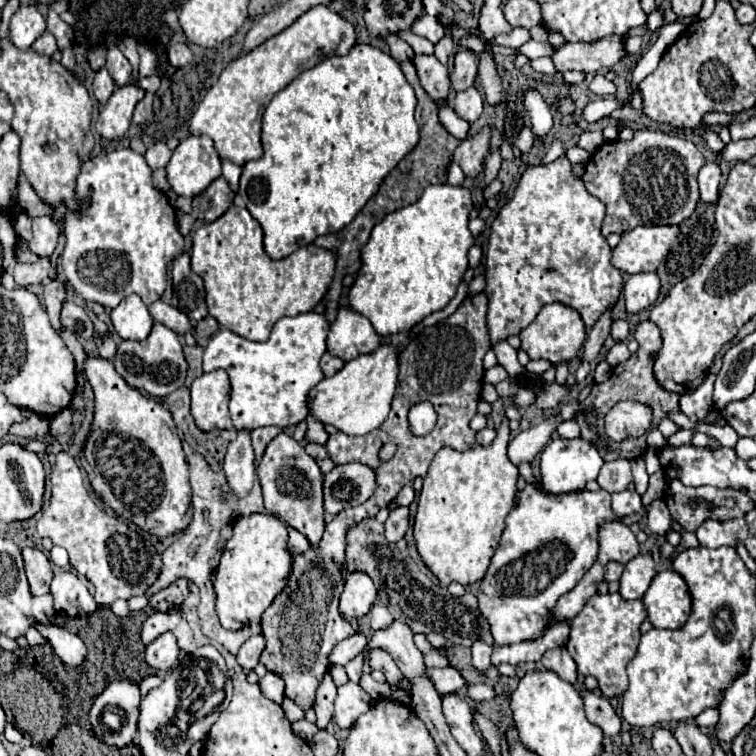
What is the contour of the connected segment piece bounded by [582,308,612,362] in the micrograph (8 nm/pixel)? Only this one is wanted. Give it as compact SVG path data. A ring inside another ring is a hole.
M608 308L608 310L598 318L598 322L596 322L594 328L592 328L592 332L588 334L588 340L586 340L586 344L584 344L584 358L582 358L582 360L592 362L592 360L598 356L604 340L606 340L608 334L610 334L610 324L612 324L612 308Z

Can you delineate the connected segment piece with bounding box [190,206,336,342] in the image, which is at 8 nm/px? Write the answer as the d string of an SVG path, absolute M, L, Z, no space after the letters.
M230 206L218 220L208 222L208 224L202 224L202 226L194 232L194 236L192 236L192 254L190 254L190 258L192 258L192 270L194 270L198 276L202 276L202 280L204 280L204 288L206 288L206 304L208 304L210 316L216 318L218 324L220 324L222 328L226 328L226 330L230 330L230 332L234 332L234 334L238 334L238 336L242 336L242 338L258 340L258 342L268 340L272 326L274 326L280 318L284 318L284 316L298 316L298 314L302 314L302 312L310 312L310 310L324 298L324 294L326 294L326 290L328 290L328 284L332 282L332 276L334 276L334 264L336 264L336 258L334 258L332 252L322 250L322 248L316 248L314 244L304 246L304 248L298 248L298 250L292 252L286 260L270 260L268 254L264 252L264 246L262 246L260 224L258 224L258 220L254 220L246 208L236 208L236 206Z

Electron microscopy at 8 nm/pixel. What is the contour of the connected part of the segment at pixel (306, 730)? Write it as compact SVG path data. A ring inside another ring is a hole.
M305 719L293 722L291 727L297 735L307 740L308 742L313 738L317 731L319 731L314 723L310 723Z

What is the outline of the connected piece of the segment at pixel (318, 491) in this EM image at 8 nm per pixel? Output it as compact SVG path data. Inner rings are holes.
M280 432L270 440L266 454L258 464L258 478L262 484L264 506L268 512L282 518L288 526L296 528L310 540L318 544L324 534L324 508L322 508L322 472L312 456L306 454L304 446L298 444L288 434Z

